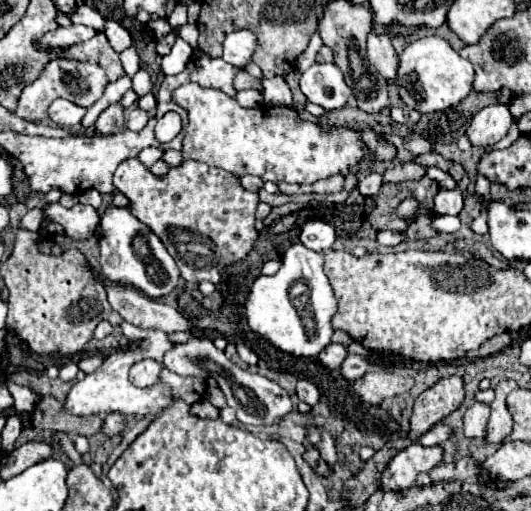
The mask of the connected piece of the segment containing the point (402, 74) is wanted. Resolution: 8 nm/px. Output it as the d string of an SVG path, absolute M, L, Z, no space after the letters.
M432 35L406 45L398 63L396 87L402 103L408 109L416 109L420 113L434 113L458 105L472 91L472 79L474 79L472 63L460 57L446 39Z

